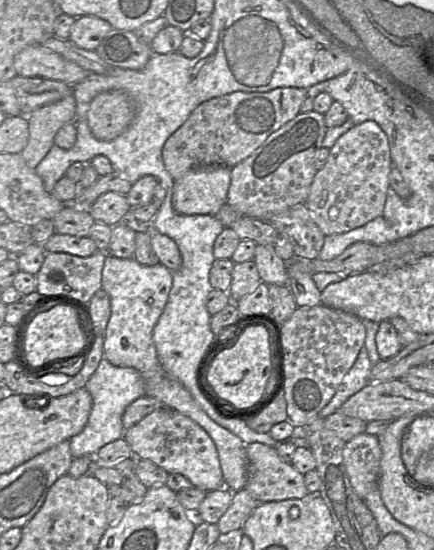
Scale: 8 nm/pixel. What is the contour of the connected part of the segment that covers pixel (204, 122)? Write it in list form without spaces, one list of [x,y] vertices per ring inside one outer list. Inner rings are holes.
[[[280,87],[268,92],[235,91],[199,104],[167,139],[162,158],[174,181],[189,170],[208,165],[233,168],[248,158],[265,140],[299,114],[307,89]]]

